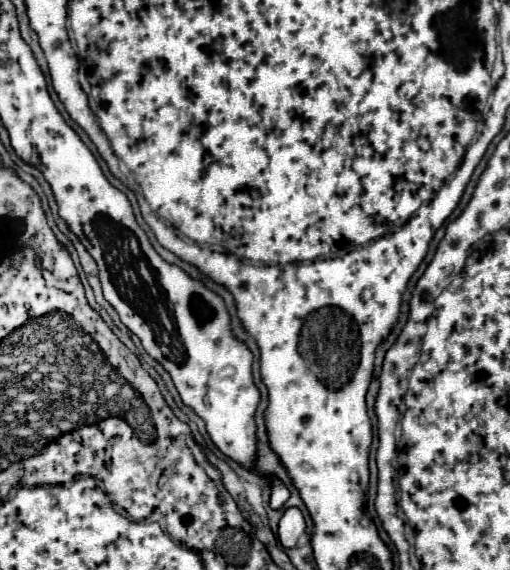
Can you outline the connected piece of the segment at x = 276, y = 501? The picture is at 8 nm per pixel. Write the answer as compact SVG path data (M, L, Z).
M273 479L273 491L271 491L271 503L269 505L273 509L281 509L287 503L287 499L289 499L287 487L283 487L277 479Z

